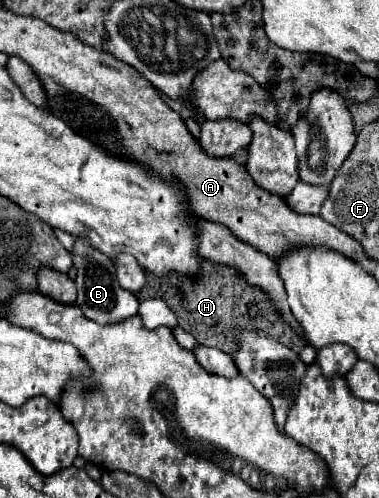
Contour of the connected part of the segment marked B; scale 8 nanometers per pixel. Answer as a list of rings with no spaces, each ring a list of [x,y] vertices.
[[[77,239],[75,241],[75,249],[73,249],[73,265],[77,267],[77,307],[81,307],[83,315],[95,323],[101,325],[113,325],[119,321],[125,321],[129,317],[133,317],[137,313],[139,301],[133,293],[129,293],[127,289],[119,287],[117,279],[115,279],[115,263],[111,259],[107,259],[101,251],[93,249],[87,239]]]

